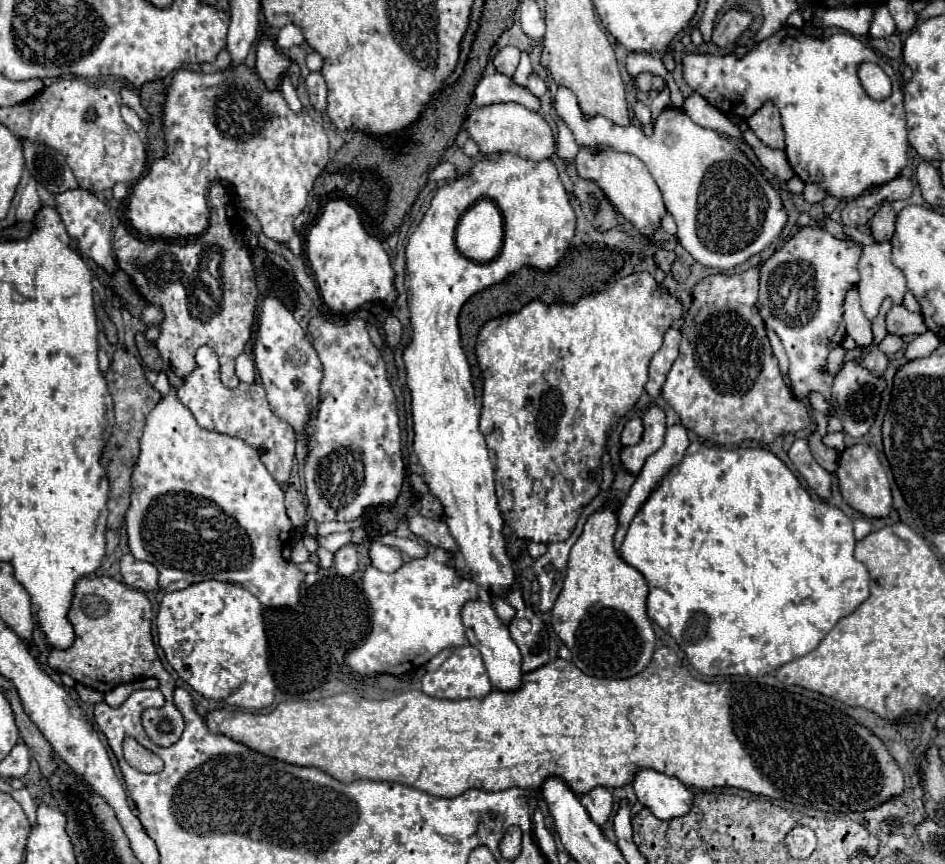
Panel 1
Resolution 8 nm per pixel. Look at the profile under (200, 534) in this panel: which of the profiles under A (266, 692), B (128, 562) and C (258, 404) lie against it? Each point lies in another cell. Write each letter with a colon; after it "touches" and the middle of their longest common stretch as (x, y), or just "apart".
A: touches (223, 581)
B: touches (150, 564)
C: touches (230, 436)

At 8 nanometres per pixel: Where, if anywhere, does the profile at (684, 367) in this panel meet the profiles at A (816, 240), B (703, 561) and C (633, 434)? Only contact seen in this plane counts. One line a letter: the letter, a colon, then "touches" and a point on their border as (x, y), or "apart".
A: touches (757, 297)
B: touches (720, 444)
C: apart

